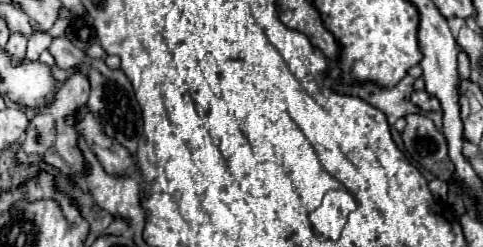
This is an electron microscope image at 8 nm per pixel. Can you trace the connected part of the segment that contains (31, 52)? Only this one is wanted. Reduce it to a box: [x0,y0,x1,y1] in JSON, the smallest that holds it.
[25,33,53,61]

